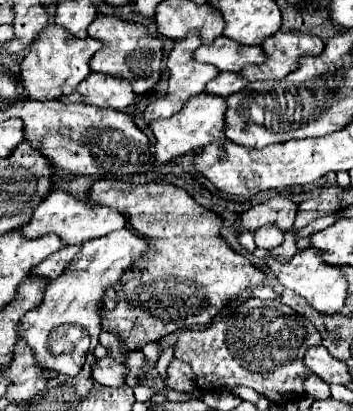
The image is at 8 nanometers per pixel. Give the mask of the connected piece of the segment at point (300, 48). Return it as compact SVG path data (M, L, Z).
M277 31L277 35L265 39L261 49L265 51L265 63L249 65L241 69L241 77L247 81L277 81L297 69L297 59L303 55L319 55L323 41L317 35L301 31Z

